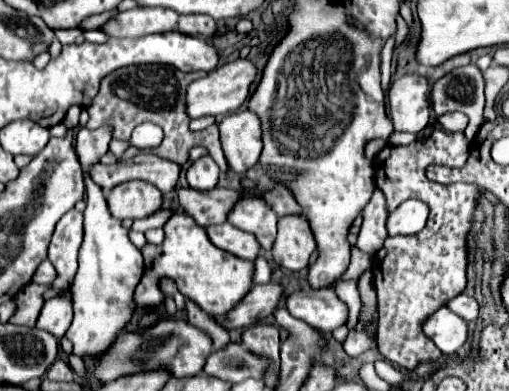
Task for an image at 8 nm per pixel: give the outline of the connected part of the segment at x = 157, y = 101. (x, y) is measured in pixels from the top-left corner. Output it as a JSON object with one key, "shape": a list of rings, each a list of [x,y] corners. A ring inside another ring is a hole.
{"shape":[[[132,65],[132,67],[122,67],[110,75],[106,75],[100,83],[100,91],[94,97],[92,105],[88,107],[90,113],[90,121],[88,121],[88,129],[98,129],[100,125],[108,123],[114,127],[114,139],[122,139],[128,141],[132,129],[138,123],[150,121],[156,123],[164,129],[164,141],[158,147],[158,157],[174,161],[179,165],[185,164],[189,160],[189,150],[192,145],[200,145],[206,147],[210,157],[220,165],[222,173],[230,171],[230,165],[222,153],[220,147],[220,139],[218,139],[218,127],[212,125],[204,131],[192,133],[188,129],[190,119],[184,113],[184,95],[186,95],[186,87],[198,79],[204,77],[206,73],[184,73],[178,71],[172,65]]]}

